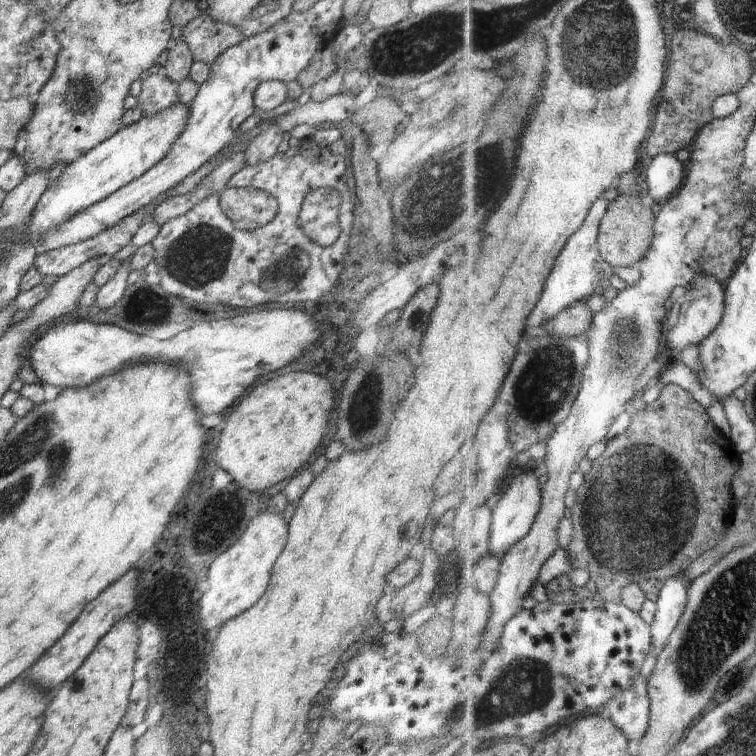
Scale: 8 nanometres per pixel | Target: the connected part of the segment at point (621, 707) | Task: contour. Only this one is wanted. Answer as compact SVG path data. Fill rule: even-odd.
M642 676L630 692L620 692L614 702L610 702L611 718L626 736L630 744L641 742L646 736L651 722L651 699L648 692L648 680Z

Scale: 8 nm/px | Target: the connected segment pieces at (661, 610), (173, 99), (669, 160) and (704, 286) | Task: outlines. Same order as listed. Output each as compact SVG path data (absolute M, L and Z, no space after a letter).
M678 575L669 580L661 590L661 598L657 602L656 620L652 624L654 652L662 654L665 646L686 612L691 580Z
M162 71L142 80L137 106L142 110L143 116L154 116L166 108L174 108L174 104L180 102L178 86L178 82L170 80Z
M658 156L648 170L650 190L656 200L670 200L682 188L686 168L676 156Z
M702 275L692 284L692 292L687 292L682 302L682 309L677 325L668 332L670 338L666 342L666 346L672 346L676 352L680 354L680 350L684 352L692 346L700 346L709 338L717 328L721 326L722 320L725 319L727 305L727 289L715 276Z

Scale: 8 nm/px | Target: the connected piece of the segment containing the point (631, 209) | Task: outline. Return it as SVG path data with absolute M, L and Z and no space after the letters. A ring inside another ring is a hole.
M620 196L609 206L610 212L607 212L605 218L602 219L602 236L600 236L602 256L606 256L605 259L611 265L634 267L649 255L653 247L657 226L657 206L655 204L652 206L652 202L644 206L640 204L640 198L632 198L632 196Z

